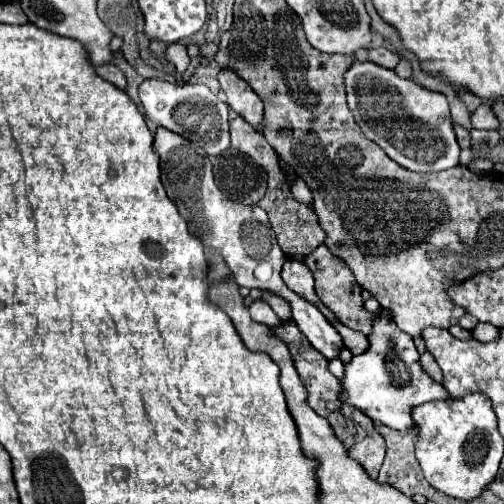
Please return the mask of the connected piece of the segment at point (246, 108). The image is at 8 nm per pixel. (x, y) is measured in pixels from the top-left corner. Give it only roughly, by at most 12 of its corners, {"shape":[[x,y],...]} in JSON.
{"shape":[[232,68],[218,82],[228,106],[250,126],[264,122],[264,104]]}

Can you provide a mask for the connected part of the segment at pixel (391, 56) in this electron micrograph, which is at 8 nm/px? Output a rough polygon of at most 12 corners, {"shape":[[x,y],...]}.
{"shape":[[370,48],[364,54],[374,64],[396,68],[400,56],[388,48]]}

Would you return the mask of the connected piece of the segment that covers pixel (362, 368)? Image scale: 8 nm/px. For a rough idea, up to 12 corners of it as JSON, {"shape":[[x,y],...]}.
{"shape":[[382,312],[346,364],[342,400],[376,424],[416,428],[412,408],[450,400],[412,336]]}

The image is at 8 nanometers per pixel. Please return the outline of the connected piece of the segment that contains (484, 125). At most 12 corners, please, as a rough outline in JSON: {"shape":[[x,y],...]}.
{"shape":[[480,104],[472,114],[478,130],[498,130],[490,104]]}

